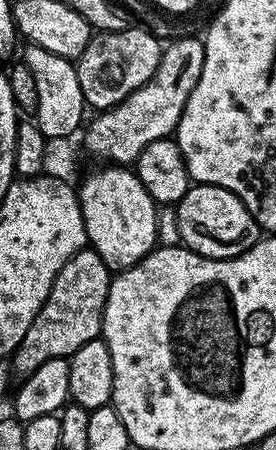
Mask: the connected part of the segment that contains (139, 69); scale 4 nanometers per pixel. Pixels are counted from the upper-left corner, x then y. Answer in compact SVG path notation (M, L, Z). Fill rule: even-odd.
M128 27L116 33L96 32L75 65L84 102L95 111L122 103L130 93L149 83L161 63L164 48L164 42L159 42L147 29Z

